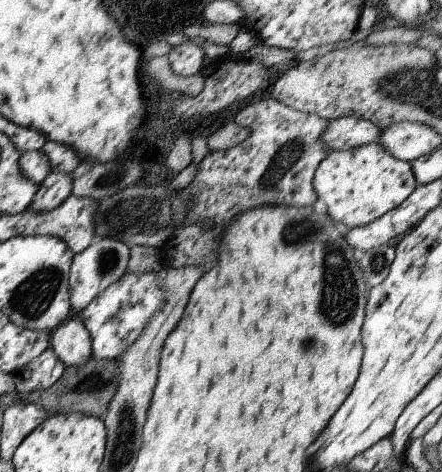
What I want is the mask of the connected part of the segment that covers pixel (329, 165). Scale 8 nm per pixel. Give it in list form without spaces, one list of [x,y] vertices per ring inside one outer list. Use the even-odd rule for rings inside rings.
[[[371,142],[343,151],[328,152],[316,167],[313,187],[330,218],[347,229],[361,227],[399,207],[415,191],[412,165],[395,159],[381,144]]]

